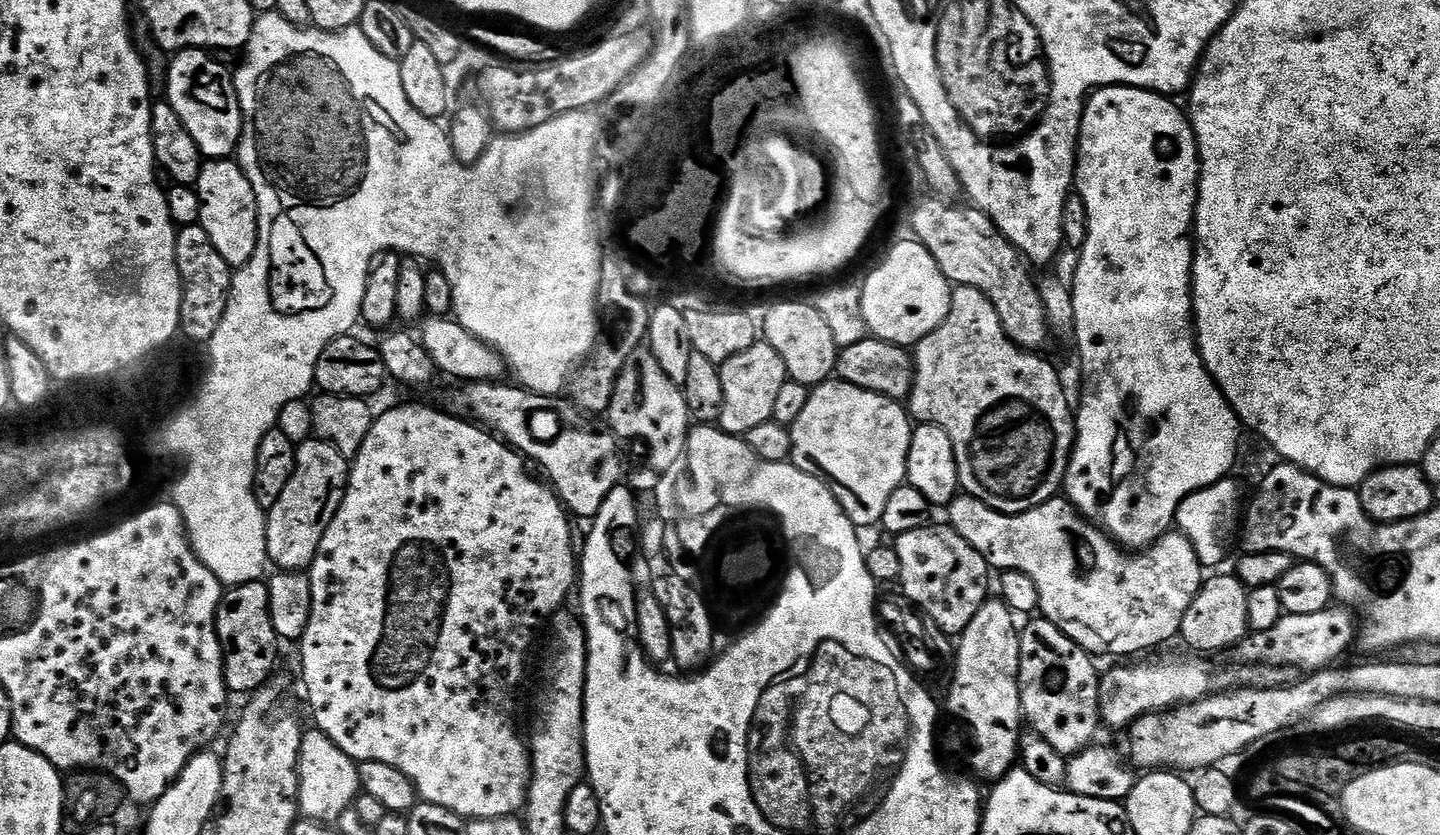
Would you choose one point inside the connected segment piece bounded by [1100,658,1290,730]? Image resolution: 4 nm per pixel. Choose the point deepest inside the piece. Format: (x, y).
(1126, 694)

